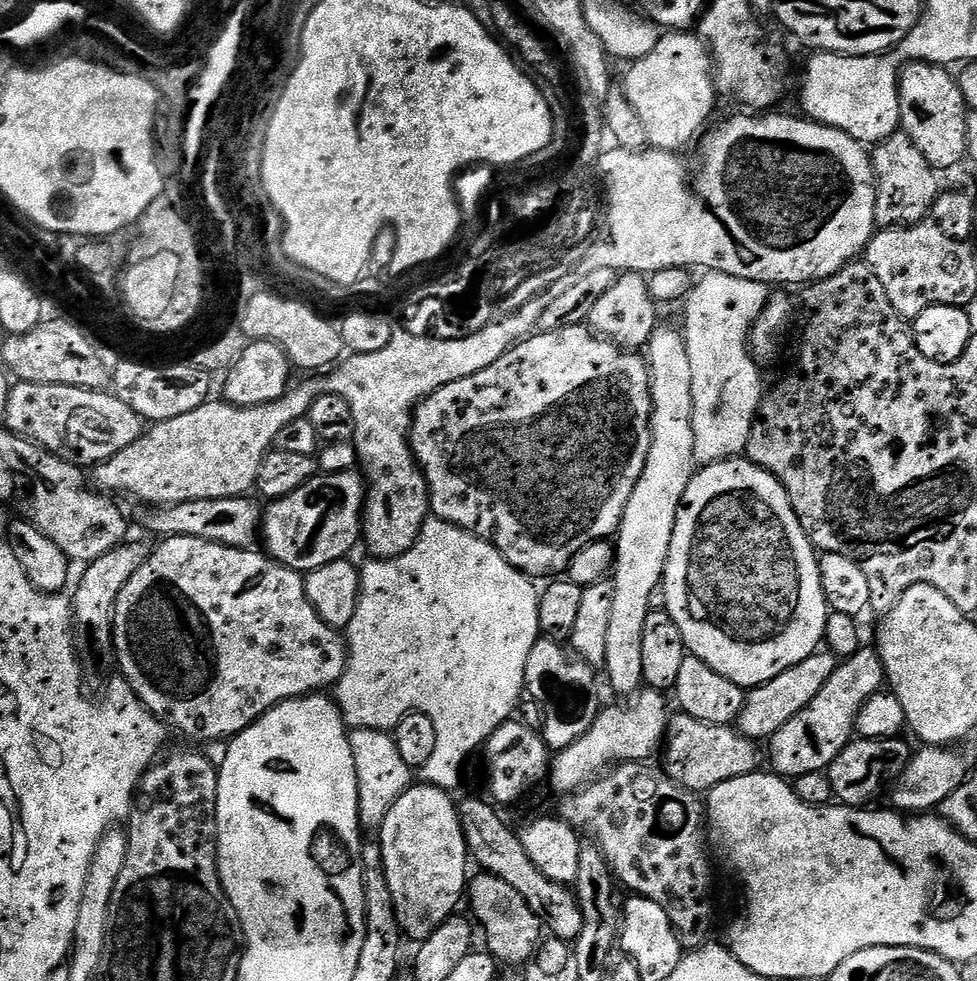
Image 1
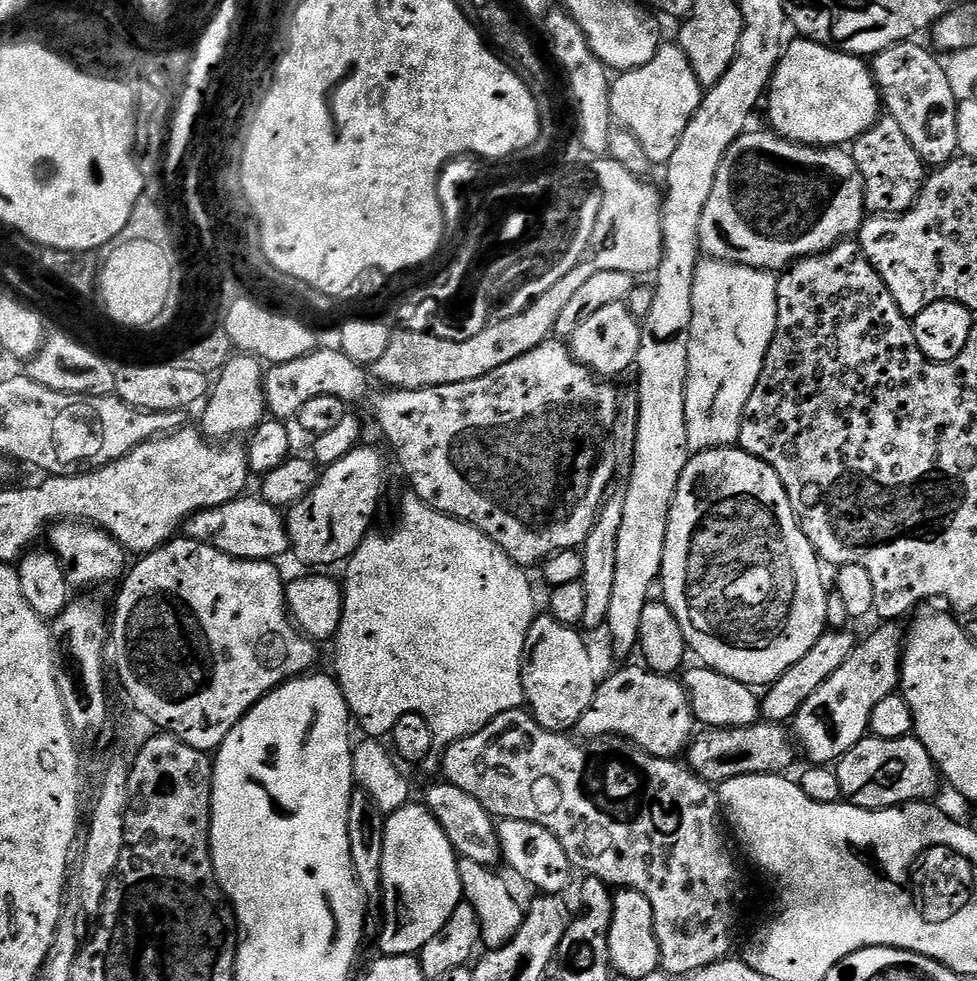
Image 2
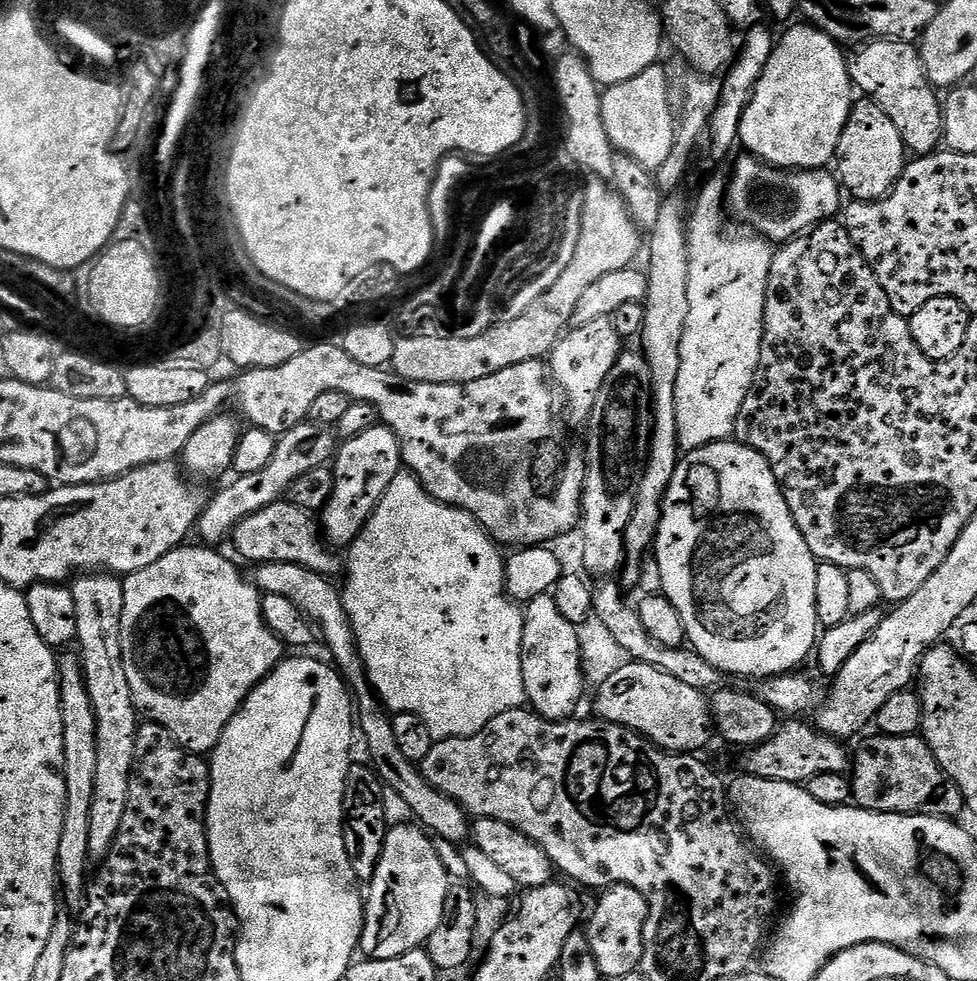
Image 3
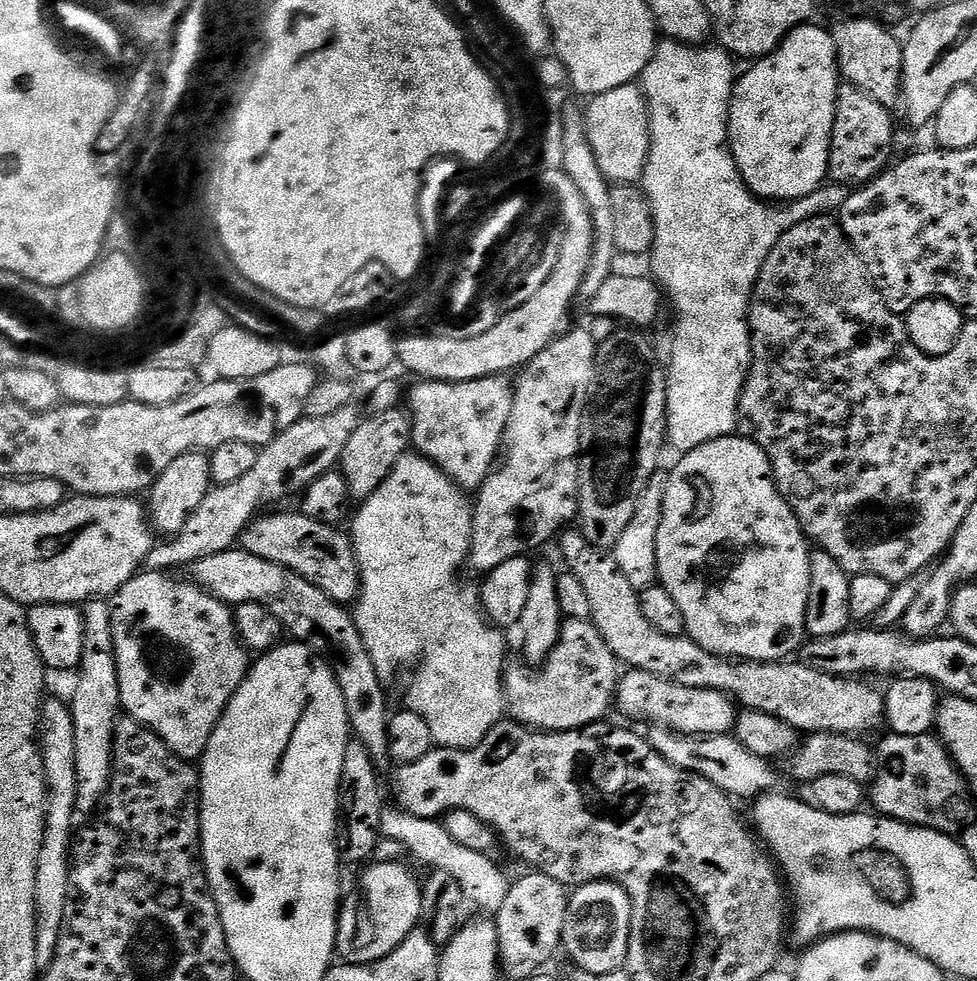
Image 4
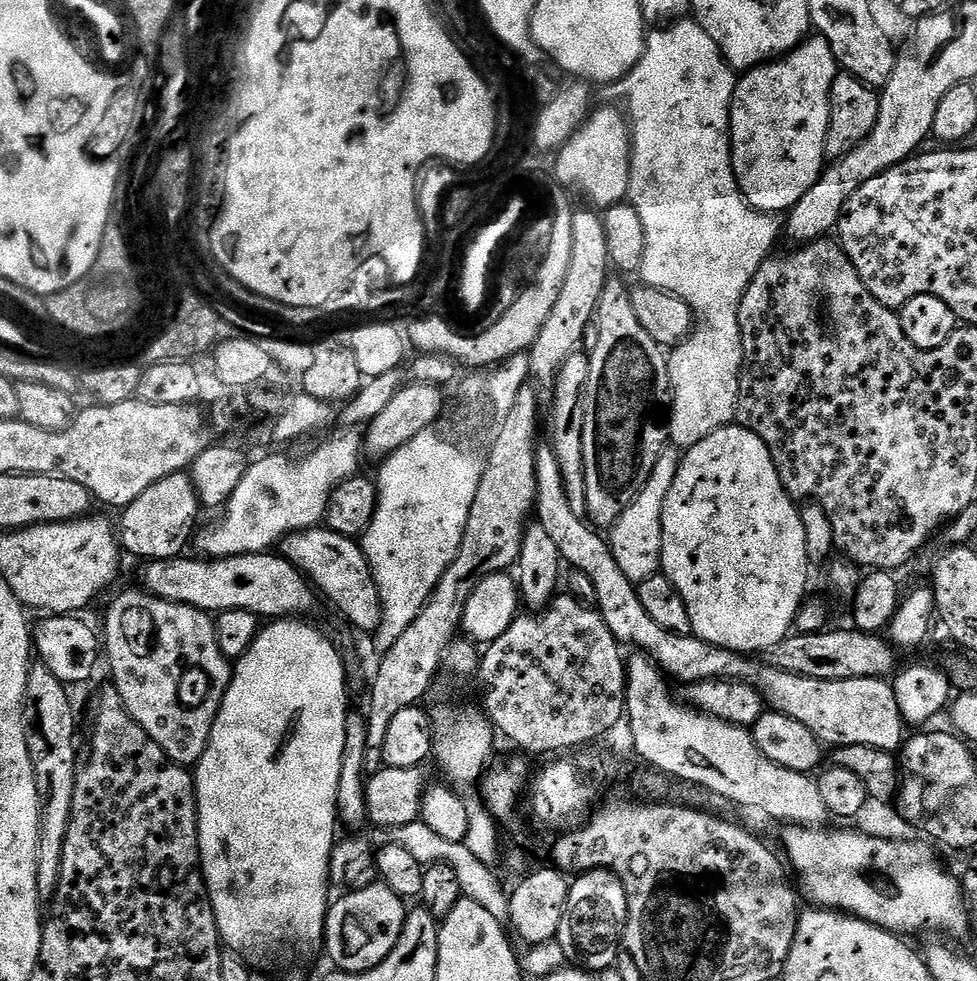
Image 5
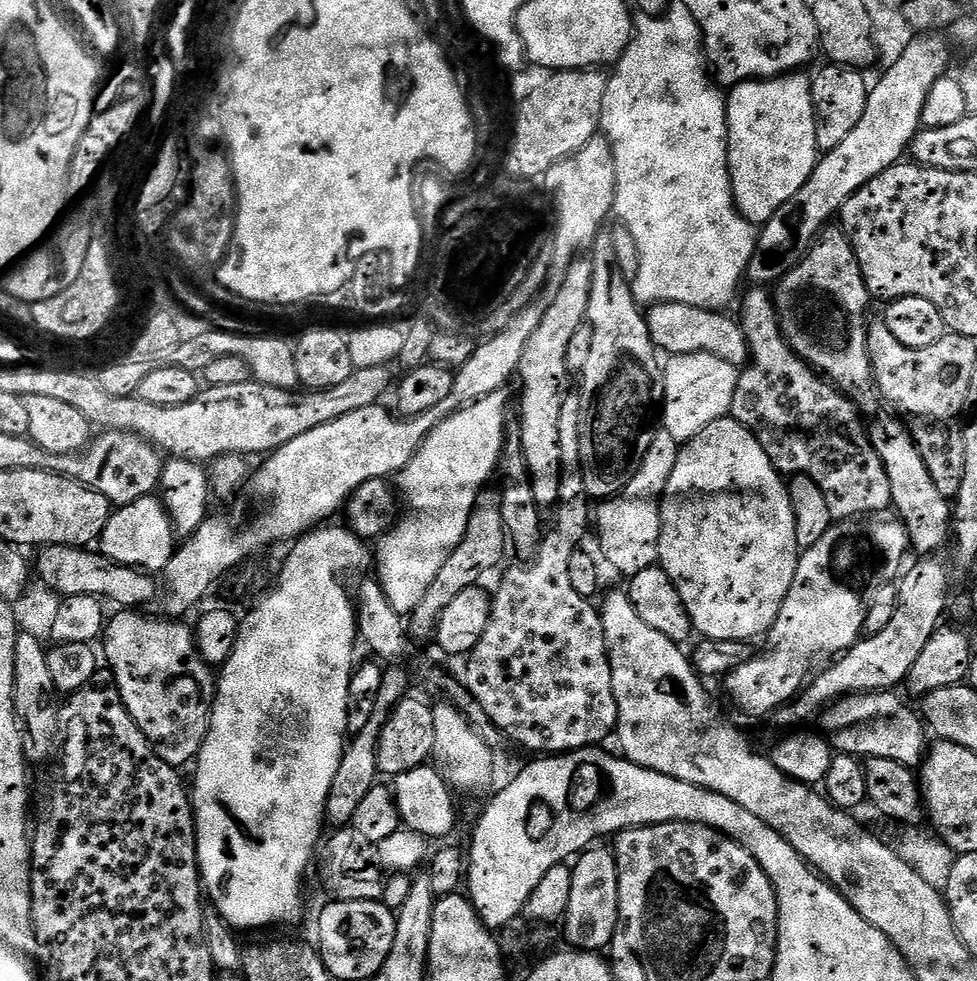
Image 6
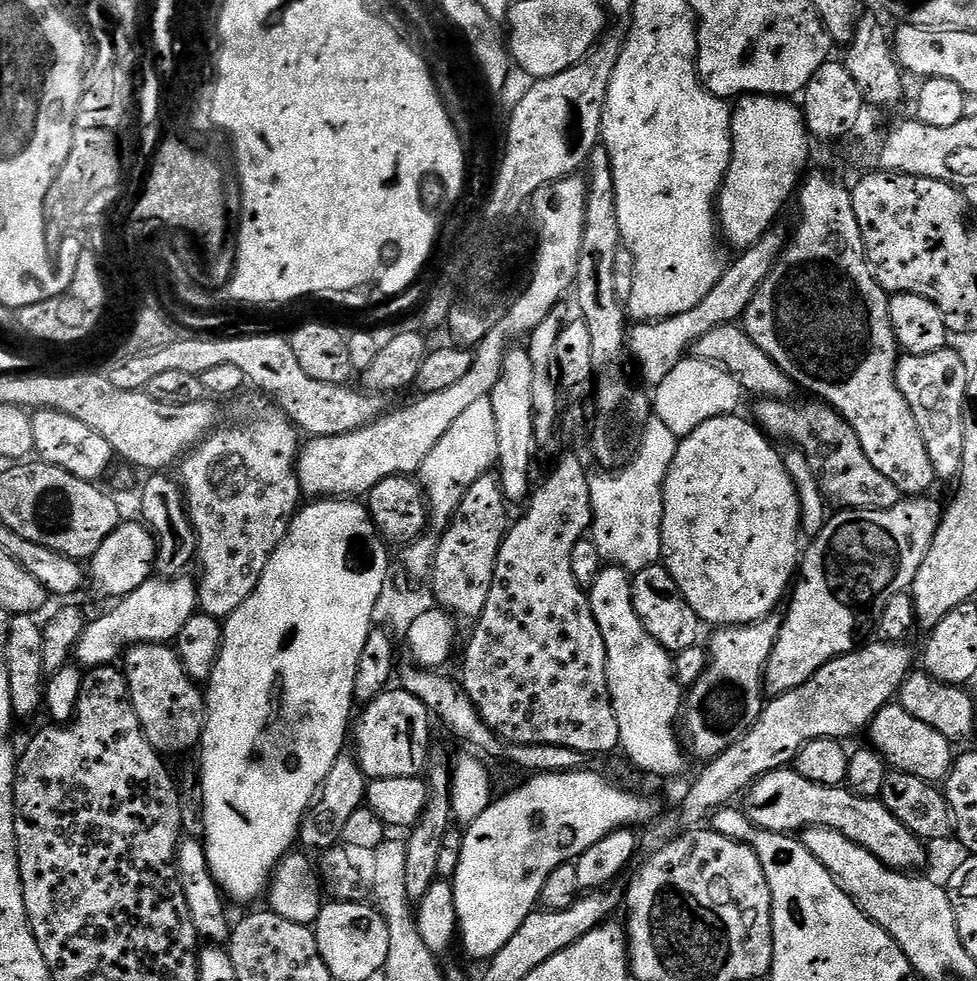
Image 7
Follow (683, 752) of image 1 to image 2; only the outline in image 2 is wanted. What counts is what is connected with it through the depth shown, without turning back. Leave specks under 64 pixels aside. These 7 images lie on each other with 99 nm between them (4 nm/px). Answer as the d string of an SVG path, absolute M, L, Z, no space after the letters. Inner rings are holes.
M757 722L745 728L710 728L693 739L686 749L686 763L696 775L713 786L739 776L784 774L798 757L798 748L783 723Z

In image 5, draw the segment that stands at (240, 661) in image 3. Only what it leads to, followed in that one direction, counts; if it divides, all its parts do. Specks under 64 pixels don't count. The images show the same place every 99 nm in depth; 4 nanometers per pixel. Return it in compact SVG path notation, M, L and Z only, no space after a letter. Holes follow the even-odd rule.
M143 590L124 592L108 608L108 617L104 620L104 632L102 628L102 648L106 653L106 664L108 660L109 666L112 667L112 676L116 679L113 680L114 686L118 690L126 710L135 718L138 726L142 726L142 730L146 730L146 734L150 734L150 738L154 738L154 742L158 742L158 746L162 746L165 757L171 763L181 766L195 765L202 758L204 751L208 749L208 739L212 733L212 724L215 722L217 714L220 713L220 704L224 700L226 690L230 686L234 671L233 661L224 656L218 644L215 619L200 608L195 608L189 604L163 600L153 596L150 592Z

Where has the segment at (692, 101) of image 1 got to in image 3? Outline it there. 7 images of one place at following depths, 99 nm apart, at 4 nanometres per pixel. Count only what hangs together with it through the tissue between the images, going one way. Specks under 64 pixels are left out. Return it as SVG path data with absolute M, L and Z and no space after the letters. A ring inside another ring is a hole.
M653 66L642 70L642 74L626 82L605 87L602 92L602 122L606 124L606 134L617 153L628 156L650 170L659 170L666 162L666 158L670 158L676 149L678 131L678 116L674 108L672 112L672 96L668 93L667 74L660 66Z

